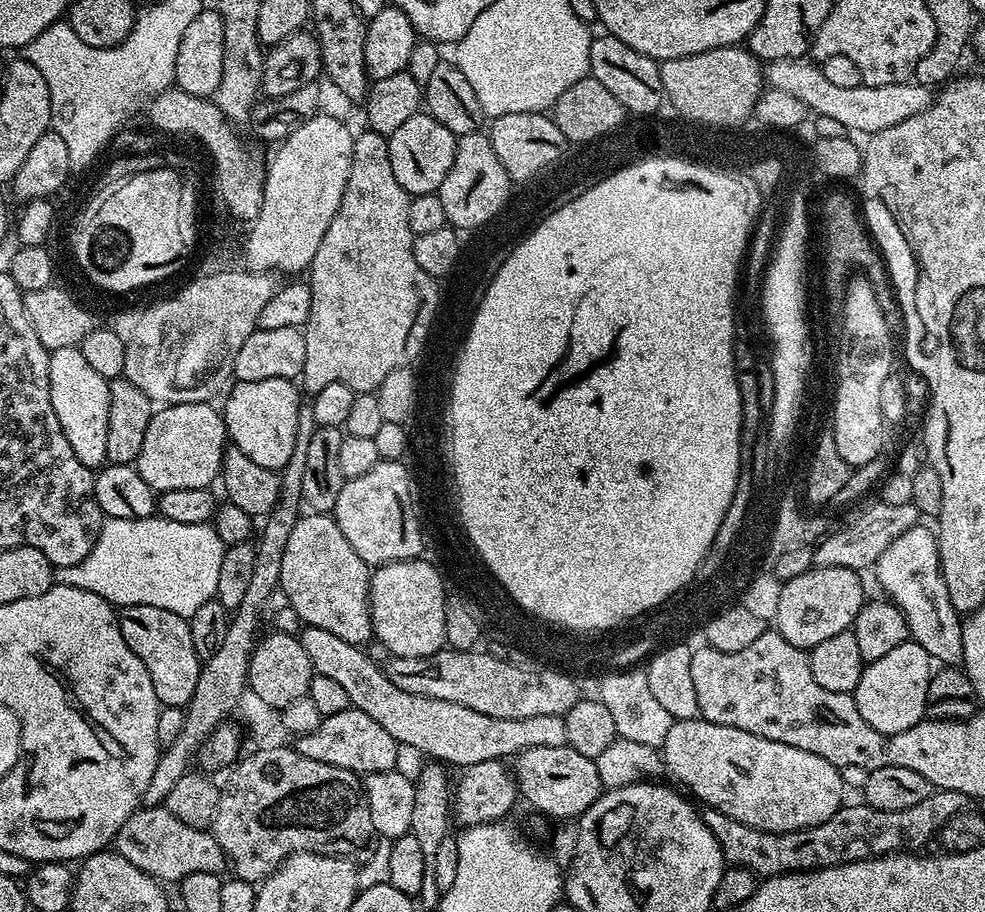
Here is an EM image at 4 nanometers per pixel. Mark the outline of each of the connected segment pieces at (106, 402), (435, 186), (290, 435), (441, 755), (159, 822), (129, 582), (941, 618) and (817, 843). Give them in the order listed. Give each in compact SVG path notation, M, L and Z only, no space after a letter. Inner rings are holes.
M79 347L58 348L49 355L50 402L70 450L78 457L82 466L99 469L106 461L106 426L110 422L110 390L108 381L98 370L94 370L82 358Z
M424 110L417 112L414 118L407 120L403 126L398 126L398 130L387 137L394 178L398 178L398 183L406 189L409 196L439 193L442 178L446 178L446 174L450 174L450 166L454 166L457 139L453 132L442 126L442 122L438 122Z
M266 378L262 382L233 383L227 389L227 396L228 401L222 404L222 415L224 424L228 428L229 441L231 441L235 448L242 450L242 454L246 454L246 458L254 458L254 462L258 462L258 466L266 466L273 470L284 469L287 462L290 461L290 454L294 451L297 437L302 432L300 430L301 389L291 380Z
M307 626L301 629L301 632L298 632L298 639L302 650L306 650L310 658L315 674L326 674L326 678L339 682L346 690L349 705L362 710L362 714L370 714L370 718L374 718L378 726L384 727L389 732L390 738L394 738L397 744L418 746L418 750L423 752L425 757L444 766L457 764L457 769L463 770L474 763L503 761L506 756L514 758L517 753L530 750L534 746L562 746L568 742L563 716L537 714L534 718L490 718L490 714L478 714L478 710L470 710L454 702L442 702L438 698L410 694L406 690L398 690L398 686L394 686L394 682L390 682L390 678L384 673L383 667L379 663L376 665L364 653L363 647L342 642L342 638L338 638L338 634L330 634L330 630L318 630Z
M164 806L156 808L139 807L122 822L114 841L115 851L126 858L138 870L158 881L179 882L190 874L220 874L226 868L226 857L222 846L213 838L211 831L195 828L180 822Z
M159 514L141 520L108 518L100 527L100 533L90 554L86 554L86 558L82 558L82 562L74 566L55 569L54 580L56 584L90 590L103 600L107 600L109 604L120 608L162 606L162 610L170 610L174 614L190 618L198 610L198 606L214 599L225 551L226 546L222 538L218 538L216 529L211 523L174 522Z
M923 524L911 527L883 551L872 572L884 588L883 593L903 611L909 637L922 646L933 661L947 667L959 667L964 660L963 623L950 602L949 591L941 573L936 537Z
M934 790L926 802L910 806L910 810L874 810L870 805L857 802L841 806L826 822L793 832L767 832L742 822L734 822L726 814L710 807L702 815L710 834L718 838L725 861L729 865L745 868L757 877L781 876L784 872L811 872L835 864L849 864L874 856L887 856L889 852L920 850L928 839L939 833L941 826L954 814L969 807L969 797L957 792Z

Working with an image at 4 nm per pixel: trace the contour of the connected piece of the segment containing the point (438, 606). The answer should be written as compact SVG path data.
M390 561L371 573L368 605L372 615L372 635L392 656L422 658L445 647L444 600L440 600L440 579L422 562Z

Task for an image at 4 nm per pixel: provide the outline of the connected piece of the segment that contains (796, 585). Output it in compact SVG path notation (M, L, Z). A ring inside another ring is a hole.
M815 566L783 581L781 597L774 603L775 631L786 638L786 642L805 650L818 646L818 642L826 642L826 638L834 638L834 634L849 631L856 621L858 610L866 602L860 576L861 573L855 568Z

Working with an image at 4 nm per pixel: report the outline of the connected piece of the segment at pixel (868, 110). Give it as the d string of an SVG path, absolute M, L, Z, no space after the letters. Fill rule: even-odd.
M808 58L773 60L764 68L764 78L768 88L777 88L778 90L783 90L785 94L792 95L793 98L798 98L798 102L802 102L808 107L809 113L834 118L835 121L841 124L844 130L852 134L855 132L881 132L890 126L898 126L898 122L904 122L906 118L910 118L914 114L929 108L934 100L934 92L931 87L915 82L891 84L890 86L874 86L873 88L869 88L865 83L849 87L834 86L826 78L823 67Z

